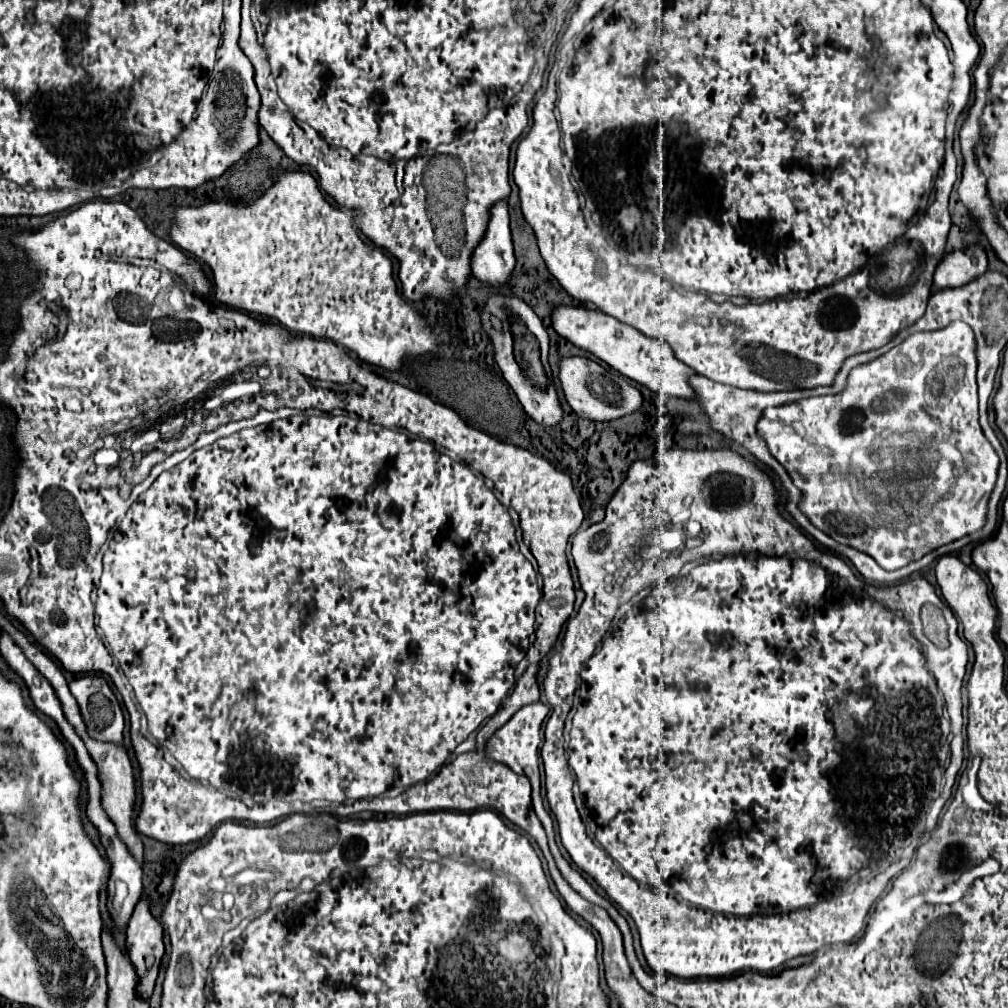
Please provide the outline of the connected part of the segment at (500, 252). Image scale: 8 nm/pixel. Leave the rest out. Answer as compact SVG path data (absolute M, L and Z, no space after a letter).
M499 201L491 209L487 233L471 257L473 275L491 287L505 287L515 269L513 243L509 231L507 201Z

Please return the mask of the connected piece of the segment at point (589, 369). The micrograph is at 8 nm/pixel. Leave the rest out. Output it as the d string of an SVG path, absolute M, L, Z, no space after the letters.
M563 357L559 361L559 379L571 409L589 421L613 421L641 409L643 395L617 371L607 371L587 357Z

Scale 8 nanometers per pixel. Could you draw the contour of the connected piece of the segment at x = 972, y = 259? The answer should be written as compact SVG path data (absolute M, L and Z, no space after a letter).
M979 245L945 255L935 271L931 293L939 289L953 289L959 285L967 285L967 281L981 277L985 271L987 271L987 255Z

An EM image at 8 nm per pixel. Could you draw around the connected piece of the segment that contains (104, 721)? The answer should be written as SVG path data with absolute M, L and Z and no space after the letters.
M83 677L69 683L71 695L77 699L87 733L99 741L121 743L123 713L117 697L103 677Z

